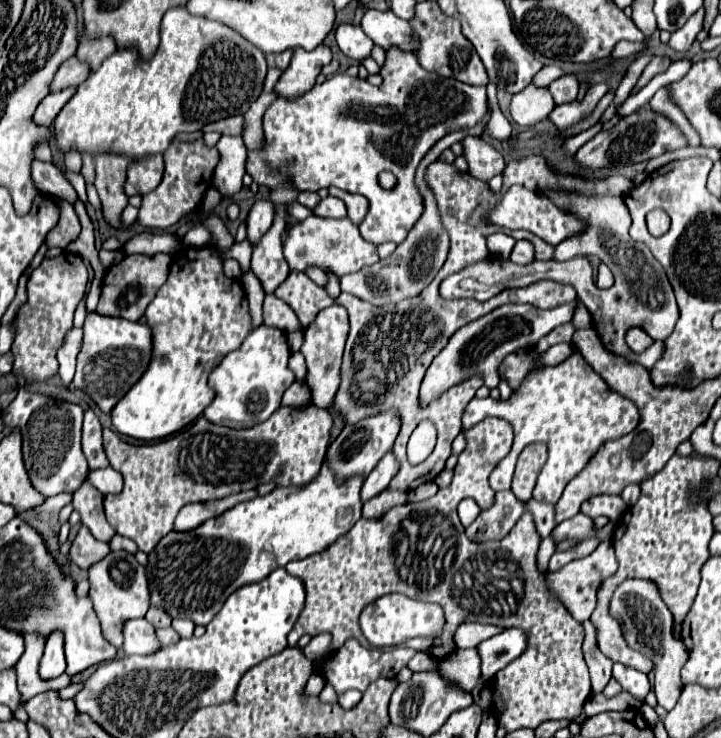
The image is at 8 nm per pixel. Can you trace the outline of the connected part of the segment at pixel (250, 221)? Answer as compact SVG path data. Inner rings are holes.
M256 201L246 219L246 229L248 229L246 239L252 245L258 245L262 235L270 229L272 221L274 221L274 205L270 201Z

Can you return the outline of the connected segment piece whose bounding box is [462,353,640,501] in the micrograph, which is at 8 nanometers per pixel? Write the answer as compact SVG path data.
M580 353L568 357L556 367L542 367L534 371L530 379L524 379L522 387L508 401L474 397L464 409L462 431L470 429L487 417L506 419L514 429L512 451L494 467L490 475L490 485L494 491L510 489L516 459L526 445L548 445L548 461L542 467L534 487L536 501L560 499L566 483L576 477L584 469L584 465L588 465L588 461L604 441L628 435L640 423L638 407L630 399L612 391Z

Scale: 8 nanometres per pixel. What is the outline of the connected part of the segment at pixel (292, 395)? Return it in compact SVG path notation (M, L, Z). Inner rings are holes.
M295 381L282 396L282 406L302 407L309 404L311 392L304 381Z

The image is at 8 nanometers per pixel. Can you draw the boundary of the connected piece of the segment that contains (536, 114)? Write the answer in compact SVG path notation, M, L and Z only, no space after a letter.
M528 85L524 91L512 97L510 115L512 121L520 127L534 127L542 119L546 119L554 109L552 95L546 87Z

